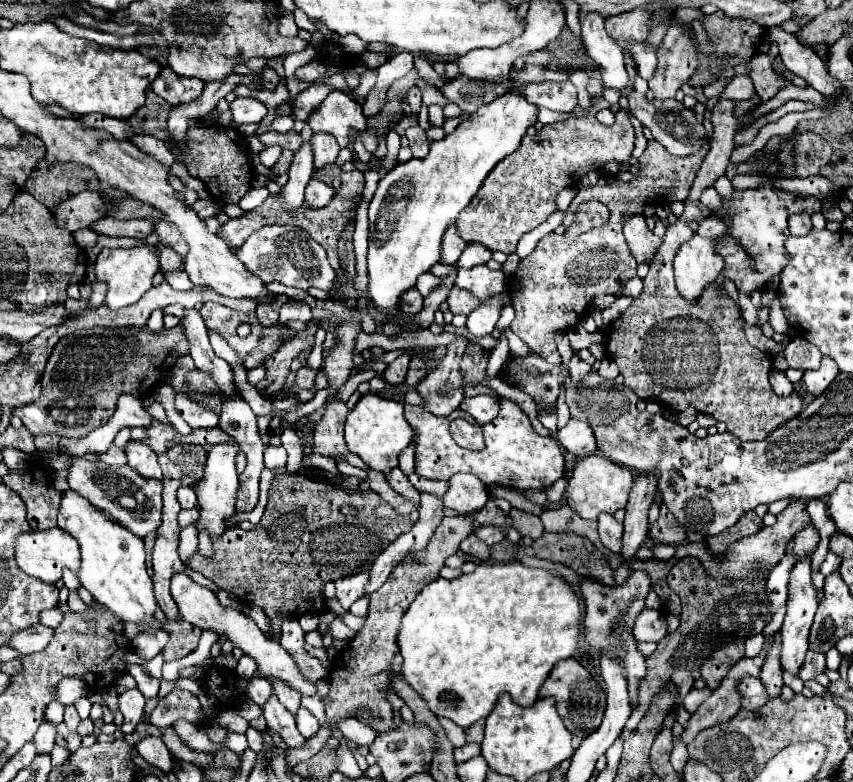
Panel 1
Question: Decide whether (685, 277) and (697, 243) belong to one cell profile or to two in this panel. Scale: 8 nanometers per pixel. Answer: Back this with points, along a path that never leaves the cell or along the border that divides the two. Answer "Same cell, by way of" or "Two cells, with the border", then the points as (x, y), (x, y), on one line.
Same cell, by way of (693, 260)

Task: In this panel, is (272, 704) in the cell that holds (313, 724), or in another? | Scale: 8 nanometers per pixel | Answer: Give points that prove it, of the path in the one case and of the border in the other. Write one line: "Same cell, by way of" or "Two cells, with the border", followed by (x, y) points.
Two cells, with the border (295, 715), (295, 721), (298, 730), (300, 731), (300, 734), (304, 736), (305, 739)

